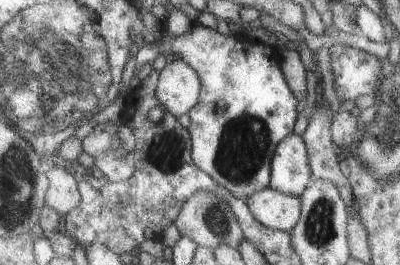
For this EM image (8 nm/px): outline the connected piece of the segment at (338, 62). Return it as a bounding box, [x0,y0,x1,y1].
[330,46,384,101]

